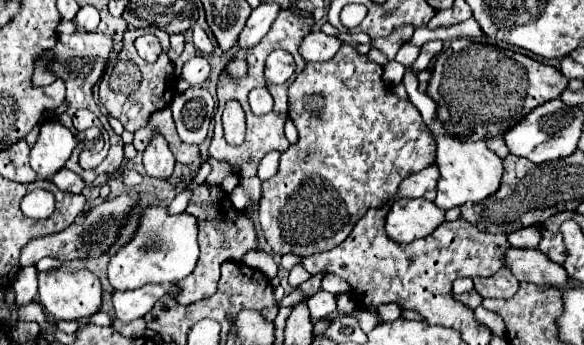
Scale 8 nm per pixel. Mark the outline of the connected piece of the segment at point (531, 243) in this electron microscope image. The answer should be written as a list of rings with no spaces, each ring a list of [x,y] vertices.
[[[529,226],[529,228],[521,228],[519,232],[509,234],[507,238],[513,248],[537,248],[541,240],[541,230],[537,226]]]

